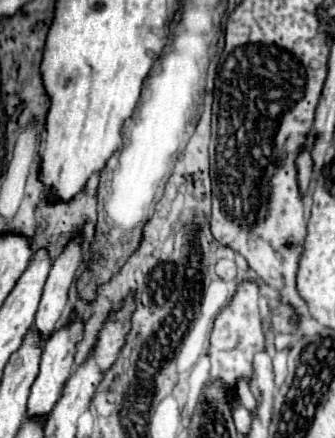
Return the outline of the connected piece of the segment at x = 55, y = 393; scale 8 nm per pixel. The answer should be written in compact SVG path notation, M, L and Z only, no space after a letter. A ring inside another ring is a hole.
M72 315L70 325L58 329L44 345L42 351L42 359L40 359L40 373L30 389L30 397L28 397L28 409L26 409L26 419L32 419L34 415L42 417L48 415L54 409L54 403L58 403L58 399L62 397L62 387L66 385L66 379L74 373L74 353L76 353L76 343L82 339L82 323L78 321L78 317Z

